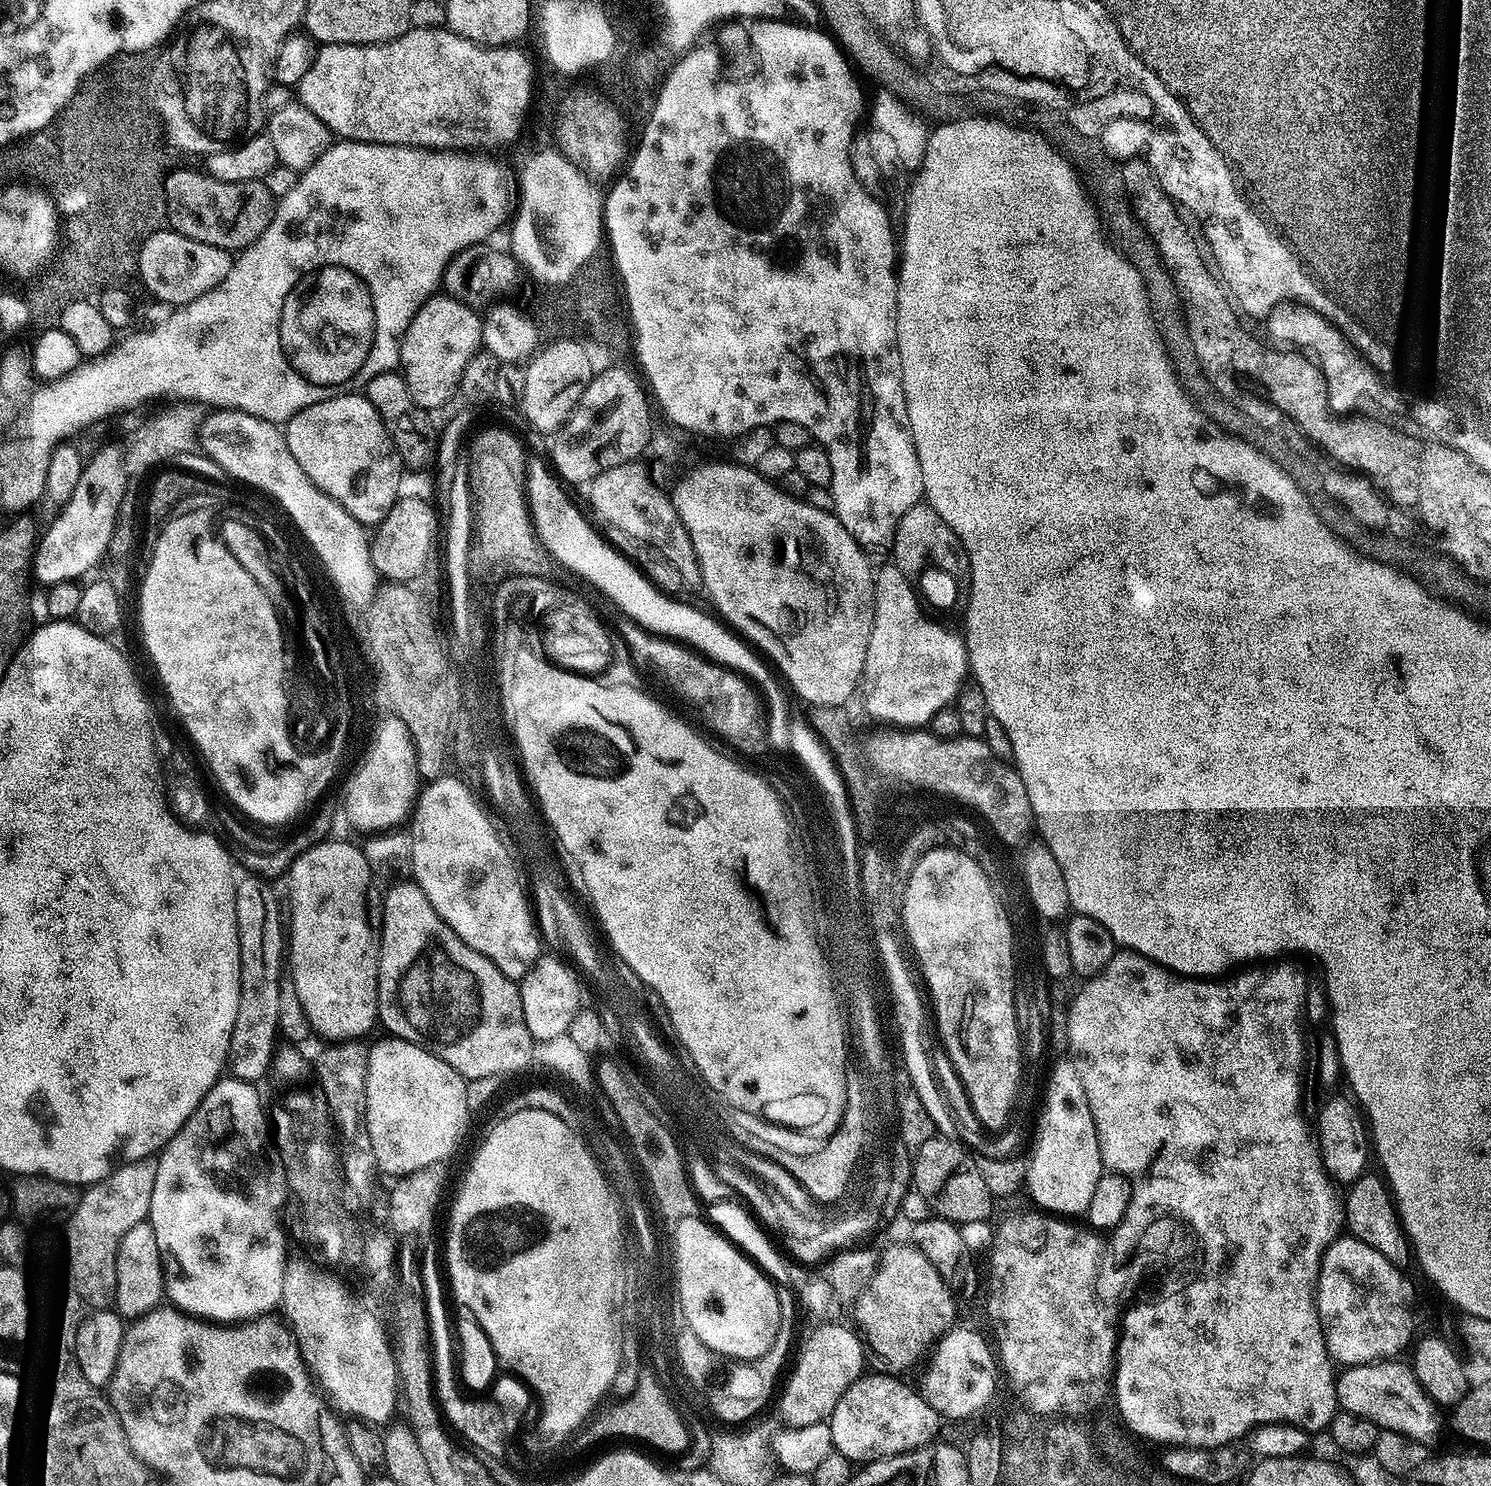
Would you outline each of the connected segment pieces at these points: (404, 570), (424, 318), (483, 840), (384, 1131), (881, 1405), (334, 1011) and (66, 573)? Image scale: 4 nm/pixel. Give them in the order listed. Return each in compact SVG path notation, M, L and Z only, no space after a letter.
M399 497L386 518L375 525L370 543L377 577L388 582L411 582L425 575L424 567L436 540L436 512L428 504L422 497Z
M433 294L414 314L406 334L400 339L399 371L402 373L406 386L410 390L410 398L419 408L433 410L440 408L460 388L460 380L468 368L468 363L476 357L482 348L482 324L460 301L447 294Z
M444 774L439 780L423 785L410 817L410 831L413 836L410 876L422 890L422 894L430 898L430 906L438 910L438 914L456 937L490 962L494 962L494 966L498 966L502 974L519 982L531 970L542 952L542 936L530 907L530 896L525 889L516 888L516 876L512 876L512 868L508 868L509 855L500 840L493 817L486 811L477 793L472 793L473 789L463 779L453 776Z
M383 1038L372 1049L366 1053L368 1065L366 1066L366 1110L364 1111L364 1125L370 1134L370 1146L374 1146L374 1158L376 1159L377 1169L384 1172L391 1178L399 1178L410 1174L408 1168L419 1168L428 1164L428 1160L436 1160L444 1156L444 1152L452 1152L452 1144L456 1144L456 1136L460 1136L462 1130L470 1128L470 1113L466 1106L467 1083L463 1076L460 1076L452 1069L449 1064L442 1062L433 1052L427 1052L418 1044L411 1044L409 1040L397 1040L395 1038Z
M892 1374L884 1376L861 1375L859 1380L853 1382L838 1398L838 1406L834 1406L832 1415L827 1421L830 1434L833 1436L833 1449L845 1456L849 1462L867 1462L869 1460L880 1460L884 1456L900 1456L904 1452L913 1452L916 1448L922 1448L925 1444L933 1443L937 1439L942 1428L942 1417L930 1407L924 1397L920 1395L915 1387L903 1384L903 1379Z
M335 838L321 840L320 843L312 848L307 848L302 855L297 856L296 861L286 873L287 880L286 897L289 900L289 906L286 909L286 964L290 969L294 990L298 990L298 1002L302 1002L302 1010L306 1010L306 1018L317 1037L320 1035L324 1040L356 1040L359 1036L366 1035L372 1027L377 1027L378 1024L376 1007L378 1006L380 938L373 921L372 924L368 921L368 887L374 883L374 877L364 857L363 847L359 843L351 844L348 840L335 840Z
M106 444L100 447L89 461L85 461L71 500L53 517L53 523L44 536L39 537L33 553L33 577L36 576L44 585L51 586L64 580L81 579L80 576L90 568L101 563L113 535L117 512L130 482L125 470L124 453L121 445Z

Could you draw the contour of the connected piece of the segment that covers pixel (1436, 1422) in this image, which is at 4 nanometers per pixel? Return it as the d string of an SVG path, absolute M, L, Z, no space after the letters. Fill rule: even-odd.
M1393 1358L1378 1360L1375 1364L1345 1367L1336 1378L1336 1403L1343 1411L1358 1414L1358 1418L1374 1422L1381 1430L1389 1428L1421 1446L1427 1446L1440 1436L1441 1409L1422 1390L1411 1367L1400 1362Z

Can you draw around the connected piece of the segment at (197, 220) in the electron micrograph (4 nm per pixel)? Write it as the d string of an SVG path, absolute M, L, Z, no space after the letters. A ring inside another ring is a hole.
M184 166L165 176L162 199L168 211L167 227L194 242L206 242L206 246L218 246L231 253L249 248L260 237L262 230L270 226L277 206L263 180L222 182L205 171L191 172Z

